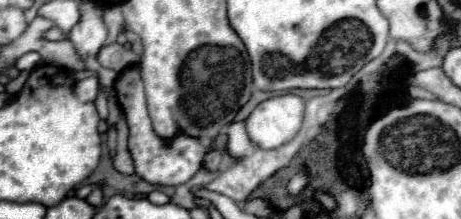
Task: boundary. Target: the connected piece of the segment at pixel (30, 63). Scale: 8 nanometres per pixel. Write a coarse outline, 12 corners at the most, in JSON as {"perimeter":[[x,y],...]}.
{"perimeter":[[26,53],[16,61],[20,71],[32,71],[42,63],[40,53]]}

